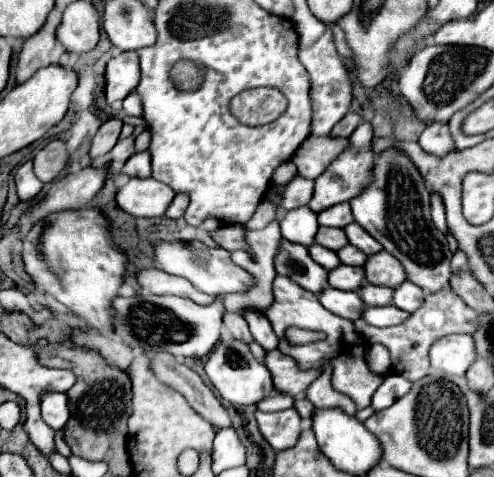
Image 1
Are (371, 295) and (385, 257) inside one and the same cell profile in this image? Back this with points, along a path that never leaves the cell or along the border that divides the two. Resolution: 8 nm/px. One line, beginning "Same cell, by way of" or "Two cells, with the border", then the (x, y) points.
Two cells, with the border (365, 281), (368, 281), (370, 284), (375, 284), (376, 286), (385, 286), (386, 288), (394, 289)

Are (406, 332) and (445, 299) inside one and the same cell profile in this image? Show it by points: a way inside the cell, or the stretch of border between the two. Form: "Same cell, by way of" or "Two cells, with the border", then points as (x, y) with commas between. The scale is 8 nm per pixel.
Same cell, by way of (417, 317)

